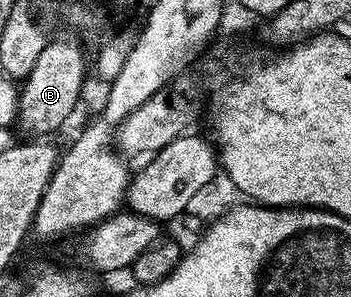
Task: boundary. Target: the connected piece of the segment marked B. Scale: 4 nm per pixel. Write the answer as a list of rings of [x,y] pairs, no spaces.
[[[48,39],[45,50],[37,54],[33,70],[29,70],[27,79],[22,81],[17,128],[24,132],[24,137],[46,137],[51,134],[47,132],[57,131],[74,114],[79,104],[79,95],[83,92],[83,79],[87,76],[87,60],[83,57],[82,48],[84,45],[78,39],[75,40]]]

